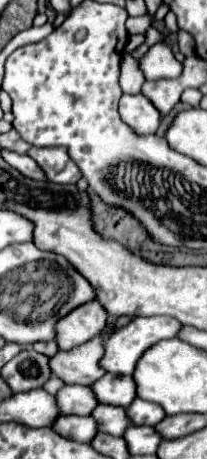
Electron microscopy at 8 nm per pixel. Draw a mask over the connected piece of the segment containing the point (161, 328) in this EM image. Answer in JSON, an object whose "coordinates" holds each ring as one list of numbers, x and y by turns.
{"coordinates":[[136,316,130,324,126,324,124,328,116,328,112,330,112,334,108,336,108,340,104,342,104,356,100,360,100,366,106,372,112,374,132,374,136,362,140,360,140,356,154,346,156,342,164,340,164,338,174,338,178,334,178,330,182,328,182,324,176,318,170,316,150,316,150,318,140,318]]}

